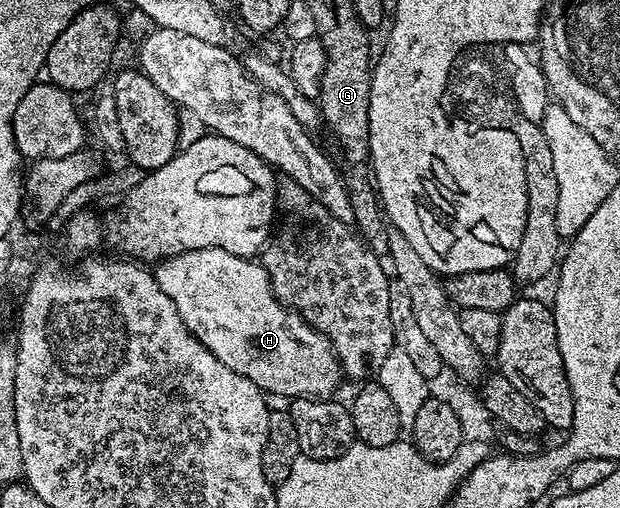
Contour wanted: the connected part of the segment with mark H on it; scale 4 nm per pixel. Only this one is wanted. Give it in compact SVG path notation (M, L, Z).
M202 248L185 250L161 261L154 273L162 292L174 300L174 308L178 308L189 332L203 346L210 348L226 368L238 372L238 376L246 376L246 380L263 390L265 395L277 394L285 400L335 395L332 393L342 382L342 371L332 341L276 299L266 268L259 261L234 256L234 252L222 252L222 248Z

